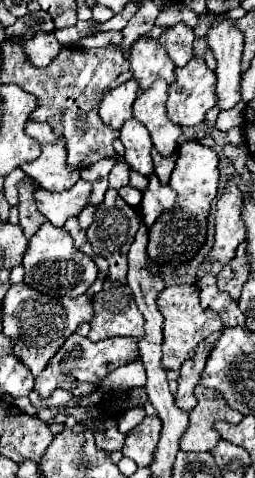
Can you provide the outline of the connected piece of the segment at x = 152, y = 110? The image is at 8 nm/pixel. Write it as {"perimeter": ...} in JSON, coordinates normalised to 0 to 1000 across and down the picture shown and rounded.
{"perimeter":[[[616,167],[569,192],[553,192],[522,218],[522,243],[561,255],[592,280],[600,305],[655,331],[694,310],[694,289],[710,285],[710,264],[678,259],[647,234],[655,209],[655,172]]]}

